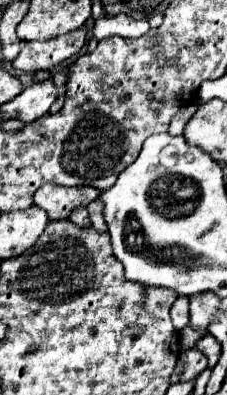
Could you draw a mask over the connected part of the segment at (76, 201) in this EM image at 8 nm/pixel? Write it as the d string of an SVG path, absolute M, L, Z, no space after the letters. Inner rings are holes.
M46 184L34 194L34 204L44 208L50 220L64 220L74 208L88 206L98 196L100 190L92 186L66 188L58 184Z

